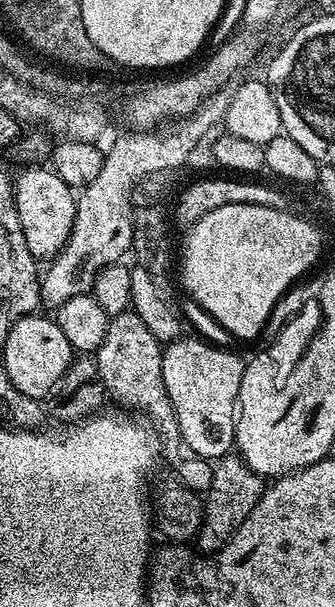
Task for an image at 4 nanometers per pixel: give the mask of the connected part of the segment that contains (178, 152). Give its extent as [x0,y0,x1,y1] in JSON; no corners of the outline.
[38,87,230,310]

